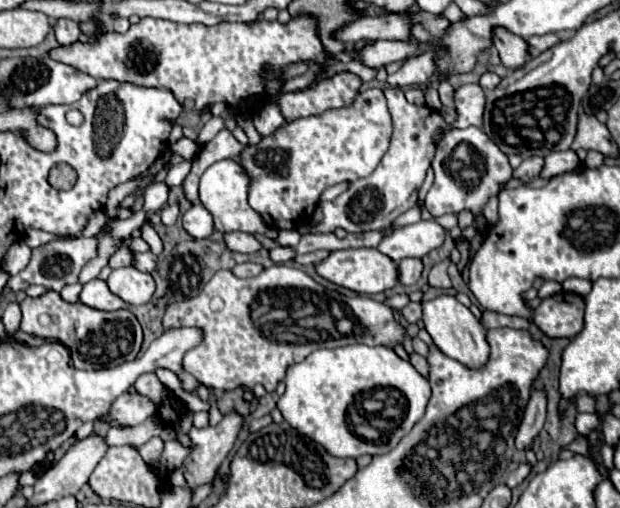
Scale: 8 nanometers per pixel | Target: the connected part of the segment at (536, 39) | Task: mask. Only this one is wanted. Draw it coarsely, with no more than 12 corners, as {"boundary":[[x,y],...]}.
{"boundary":[[553,33],[527,39],[531,57],[559,43]]}

